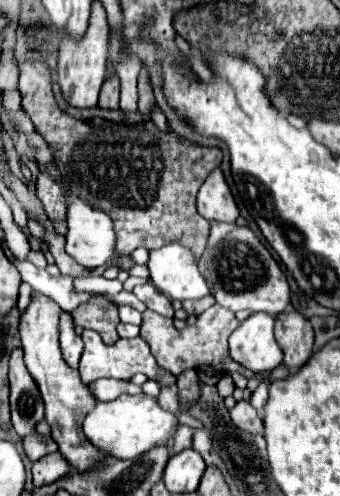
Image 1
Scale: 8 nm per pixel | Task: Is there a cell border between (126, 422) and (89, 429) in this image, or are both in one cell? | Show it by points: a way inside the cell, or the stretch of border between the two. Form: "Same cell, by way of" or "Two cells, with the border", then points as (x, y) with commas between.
Same cell, by way of (108, 426)

